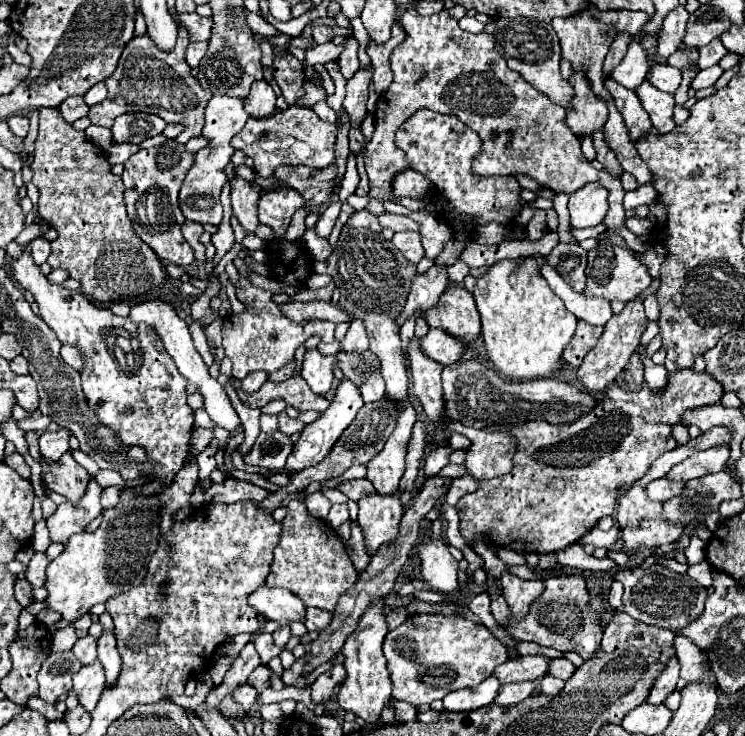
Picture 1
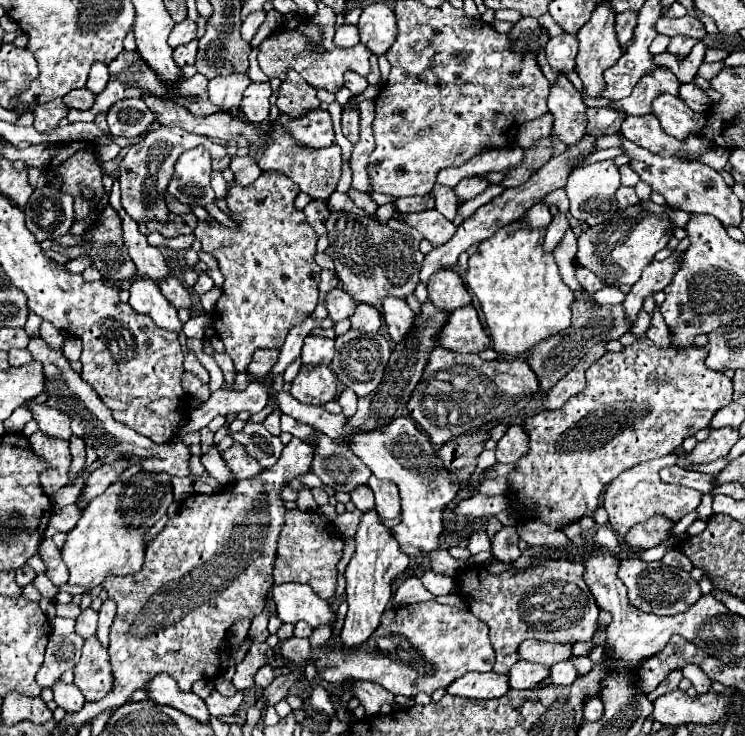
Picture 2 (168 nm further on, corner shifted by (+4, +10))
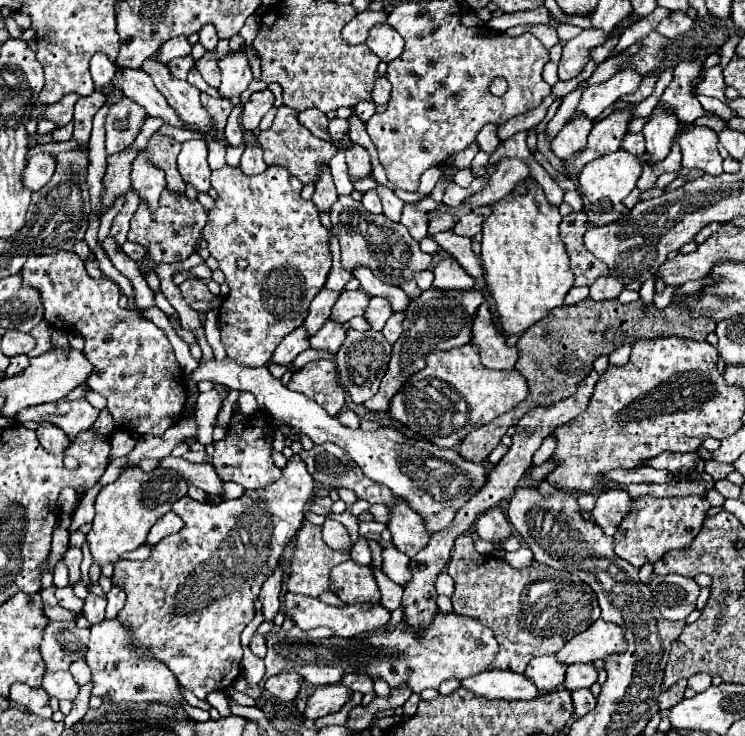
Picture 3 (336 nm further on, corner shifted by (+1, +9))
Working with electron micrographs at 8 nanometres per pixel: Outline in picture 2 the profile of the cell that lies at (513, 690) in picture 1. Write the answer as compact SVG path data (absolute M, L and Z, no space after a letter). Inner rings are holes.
M520 660L510 670L510 686L516 688L516 690L536 688L548 676L550 676L548 666L540 666L540 664L528 662L528 660Z

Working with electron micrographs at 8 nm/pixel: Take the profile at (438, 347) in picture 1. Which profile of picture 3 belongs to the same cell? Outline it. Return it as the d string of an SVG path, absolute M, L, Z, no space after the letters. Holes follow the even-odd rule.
M487 303L479 305L479 311L473 319L473 327L471 327L471 345L479 347L479 355L481 355L481 363L491 367L491 369L513 369L515 361L517 361L517 347L507 347L505 343L505 335L499 335L499 331L493 325L491 319L491 311Z

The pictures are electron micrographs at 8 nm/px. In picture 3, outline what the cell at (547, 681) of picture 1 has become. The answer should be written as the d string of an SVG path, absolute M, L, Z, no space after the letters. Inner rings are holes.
M575 663L567 667L563 687L569 691L591 687L597 681L597 669L591 663Z

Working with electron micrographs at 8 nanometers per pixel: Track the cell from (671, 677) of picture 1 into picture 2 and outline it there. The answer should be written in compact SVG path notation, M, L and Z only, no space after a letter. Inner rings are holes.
M674 672L674 674L668 674L668 678L654 690L654 692L650 692L648 694L648 698L650 700L656 700L656 698L660 698L660 696L664 696L664 694L668 694L668 692L672 692L672 690L676 690L678 688L678 684L680 684L680 680L682 680L682 672Z

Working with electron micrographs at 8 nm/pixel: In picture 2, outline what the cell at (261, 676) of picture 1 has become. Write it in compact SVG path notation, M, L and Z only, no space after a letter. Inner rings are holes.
M270 664L262 666L262 668L256 672L256 676L254 676L254 682L256 682L256 686L260 686L260 688L266 688L268 684L272 684L272 680L274 680L274 670L272 670Z

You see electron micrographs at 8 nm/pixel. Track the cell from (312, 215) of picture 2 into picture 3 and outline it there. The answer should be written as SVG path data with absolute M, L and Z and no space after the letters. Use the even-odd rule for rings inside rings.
M321 171L323 179L315 185L315 193L313 193L313 203L315 207L319 209L319 213L327 213L331 209L331 205L335 203L335 199L339 197L337 195L337 189L335 189L335 183L333 183L333 177L329 171Z

